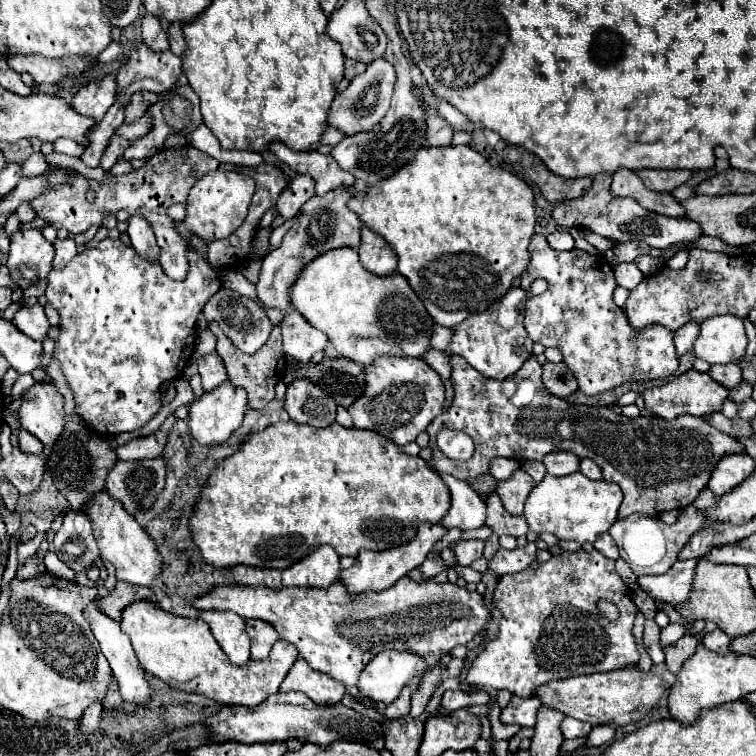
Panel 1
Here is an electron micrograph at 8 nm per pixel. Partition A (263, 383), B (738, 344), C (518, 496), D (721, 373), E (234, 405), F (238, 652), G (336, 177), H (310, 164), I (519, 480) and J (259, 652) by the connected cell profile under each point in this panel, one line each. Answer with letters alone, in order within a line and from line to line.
A
B
C I
D
E
F
G H
J

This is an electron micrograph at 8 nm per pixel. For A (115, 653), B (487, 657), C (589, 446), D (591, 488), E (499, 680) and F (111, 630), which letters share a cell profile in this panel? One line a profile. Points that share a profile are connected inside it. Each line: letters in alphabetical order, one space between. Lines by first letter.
A F
B E
C
D

